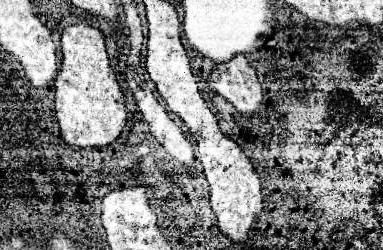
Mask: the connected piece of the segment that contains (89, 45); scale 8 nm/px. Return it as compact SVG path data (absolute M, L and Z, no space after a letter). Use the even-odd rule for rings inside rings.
M72 24L72 26L64 28L64 32L62 32L62 66L60 66L60 72L56 76L56 84L54 86L56 86L56 118L58 118L58 124L60 124L60 134L62 136L70 136L74 148L102 148L102 146L108 146L110 142L114 142L120 136L128 114L126 114L126 106L124 106L124 96L122 96L120 84L116 82L114 70L110 68L110 60L108 60L106 46L104 46L104 34L98 28L88 26L88 24Z

